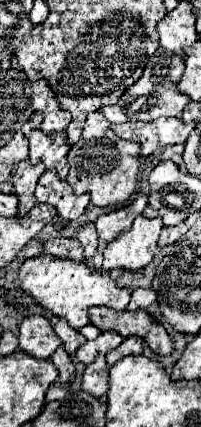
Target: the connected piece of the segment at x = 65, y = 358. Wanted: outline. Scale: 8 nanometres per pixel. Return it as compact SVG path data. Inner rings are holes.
M60 346L60 348L52 354L50 360L54 362L54 366L56 366L58 372L60 372L58 380L60 380L60 382L68 382L68 380L72 378L72 374L74 374L74 362L72 362L72 358L66 354L66 350Z

